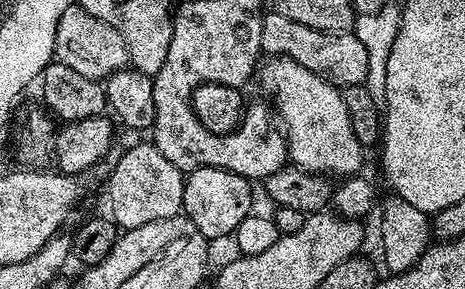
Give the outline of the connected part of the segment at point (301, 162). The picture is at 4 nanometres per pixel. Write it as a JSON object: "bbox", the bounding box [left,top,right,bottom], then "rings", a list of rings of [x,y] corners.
{"bbox":[259,56,363,177],"rings":[[[286,56],[268,57],[260,65],[259,80],[260,76],[262,90],[270,96],[268,99],[280,123],[287,129],[284,137],[285,144],[289,147],[289,160],[304,172],[312,172],[318,176],[356,177],[356,172],[361,168],[363,147],[352,130],[351,114],[344,102],[342,89],[319,78],[319,74],[311,74],[311,70],[299,66]]]}

